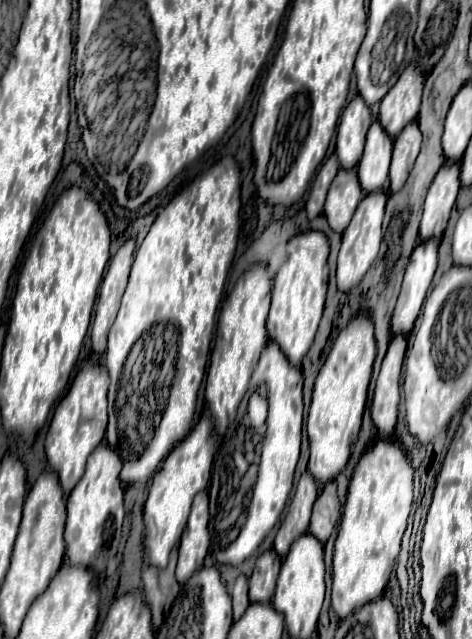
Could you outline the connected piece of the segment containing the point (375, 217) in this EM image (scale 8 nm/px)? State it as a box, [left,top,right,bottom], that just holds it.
[336,190,386,292]

